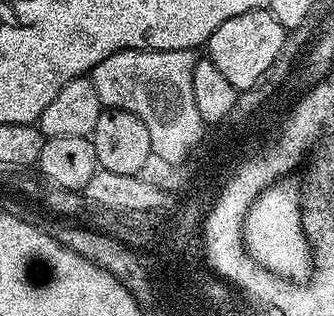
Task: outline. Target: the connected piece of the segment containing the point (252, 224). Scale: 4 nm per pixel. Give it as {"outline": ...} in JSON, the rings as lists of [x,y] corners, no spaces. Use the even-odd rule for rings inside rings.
{"outline":[[[276,184],[264,191],[250,208],[244,227],[245,247],[258,265],[274,274],[297,280],[310,273],[311,247],[301,227],[296,187],[283,185]]]}

